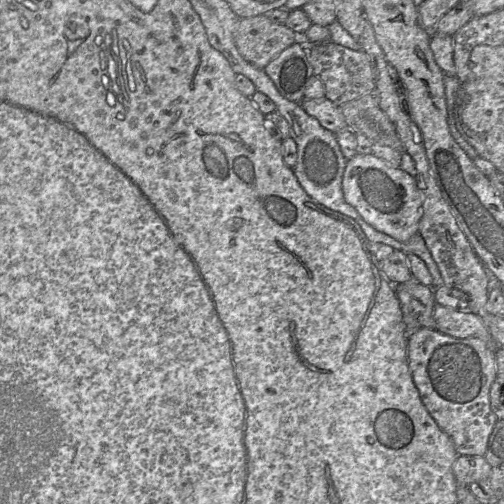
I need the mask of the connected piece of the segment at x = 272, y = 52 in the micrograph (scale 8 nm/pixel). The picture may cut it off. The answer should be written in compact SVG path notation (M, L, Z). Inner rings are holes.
M266 15L240 19L234 39L241 56L263 70L285 49L297 43L294 31L272 22Z

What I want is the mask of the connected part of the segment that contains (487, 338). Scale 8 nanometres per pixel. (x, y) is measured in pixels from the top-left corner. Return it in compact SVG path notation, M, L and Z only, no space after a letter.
M435 303L433 317L435 329L455 338L476 337L497 348L480 316L471 311L457 311Z

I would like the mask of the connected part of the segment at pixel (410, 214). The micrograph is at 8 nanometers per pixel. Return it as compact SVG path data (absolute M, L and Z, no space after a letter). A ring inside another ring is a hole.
M357 154L347 161L342 189L346 202L374 229L399 241L407 241L418 233L423 214L422 194L416 178L406 171L391 167L373 154Z

